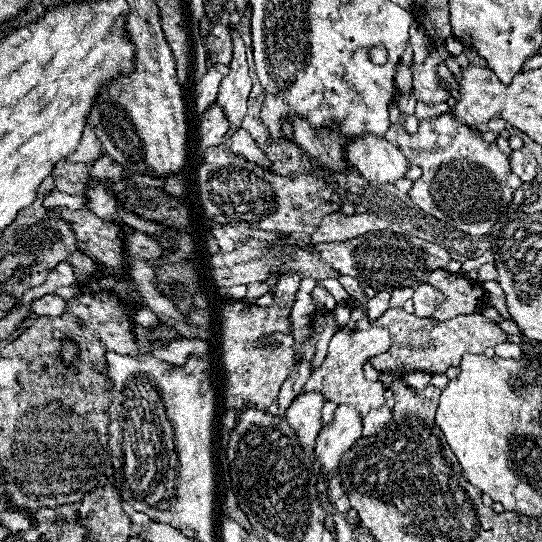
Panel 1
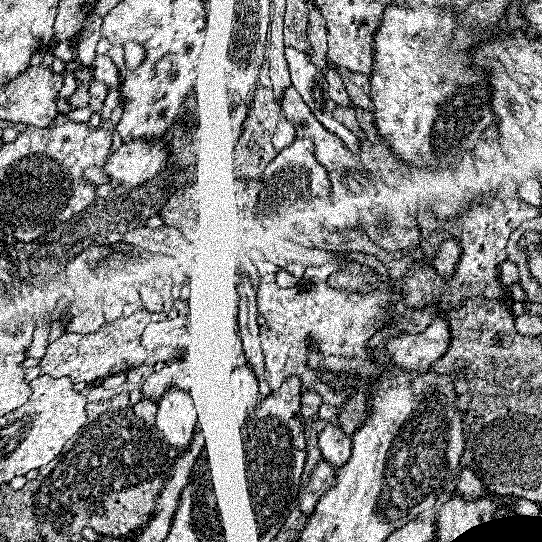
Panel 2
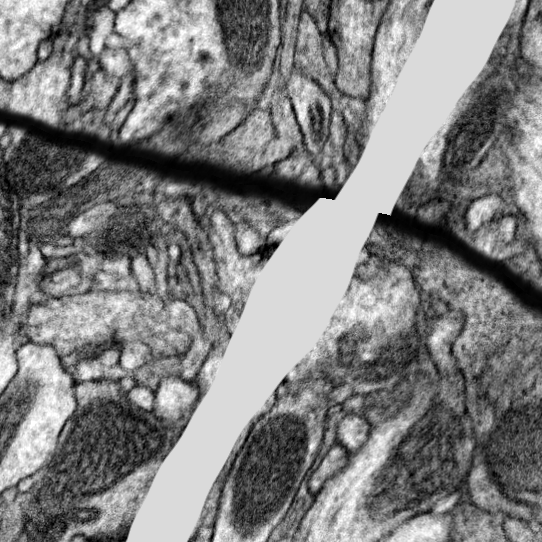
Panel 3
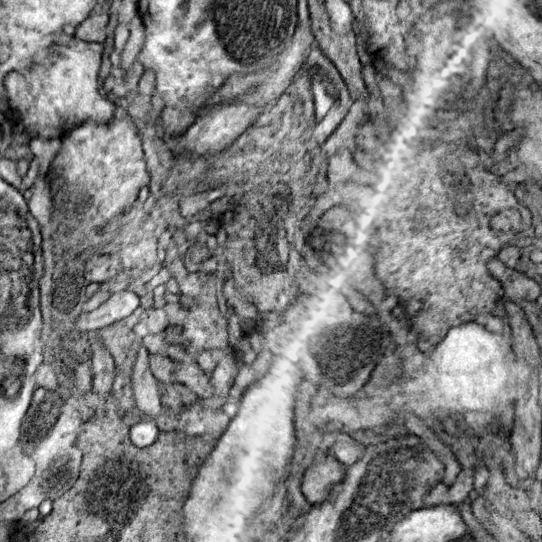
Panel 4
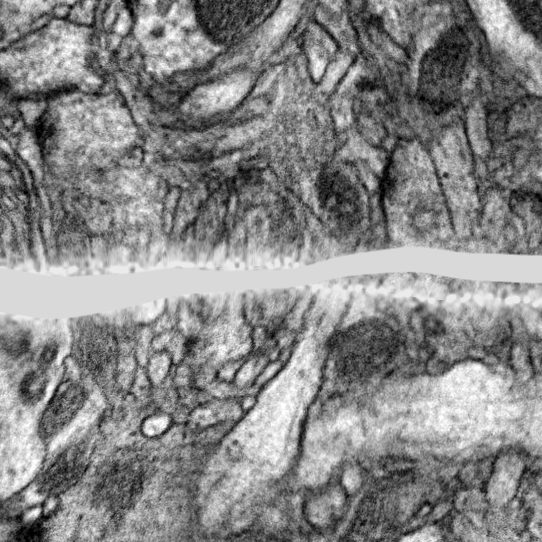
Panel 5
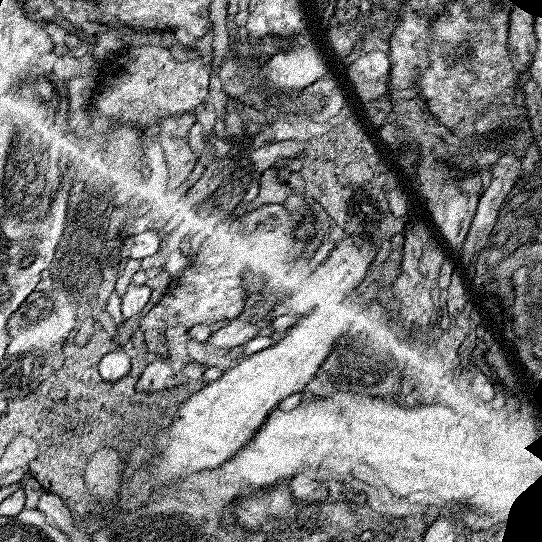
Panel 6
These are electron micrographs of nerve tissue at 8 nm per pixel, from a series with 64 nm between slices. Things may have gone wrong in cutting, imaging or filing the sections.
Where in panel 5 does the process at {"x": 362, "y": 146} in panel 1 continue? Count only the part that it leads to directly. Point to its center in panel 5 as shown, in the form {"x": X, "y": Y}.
{"x": 217, "y": 98}

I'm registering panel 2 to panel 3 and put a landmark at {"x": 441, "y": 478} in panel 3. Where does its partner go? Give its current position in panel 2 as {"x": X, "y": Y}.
{"x": 430, "y": 482}

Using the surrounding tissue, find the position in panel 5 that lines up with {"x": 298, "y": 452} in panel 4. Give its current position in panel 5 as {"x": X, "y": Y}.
{"x": 302, "y": 469}

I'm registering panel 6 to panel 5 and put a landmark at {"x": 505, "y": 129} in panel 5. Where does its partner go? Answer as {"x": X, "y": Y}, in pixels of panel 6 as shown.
{"x": 519, "y": 206}

